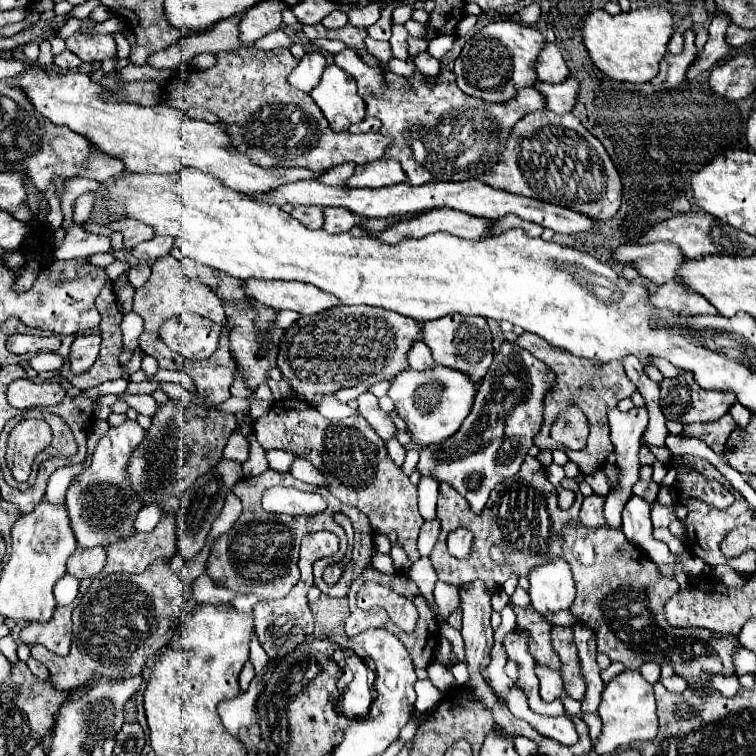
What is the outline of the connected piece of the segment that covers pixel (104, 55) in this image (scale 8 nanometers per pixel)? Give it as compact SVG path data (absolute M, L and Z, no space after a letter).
M81 32L67 38L67 50L77 54L83 62L103 62L115 58L117 44L113 36L85 36Z

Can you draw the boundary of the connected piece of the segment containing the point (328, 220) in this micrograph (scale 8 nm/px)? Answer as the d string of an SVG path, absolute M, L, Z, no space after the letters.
M325 208L323 216L325 216L325 222L321 228L329 234L349 232L357 224L357 218L347 208Z

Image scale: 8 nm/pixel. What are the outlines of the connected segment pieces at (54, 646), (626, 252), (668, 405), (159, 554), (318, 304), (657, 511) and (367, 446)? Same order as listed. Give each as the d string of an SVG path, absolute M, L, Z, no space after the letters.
M77 600L69 606L57 606L53 620L49 624L31 624L21 630L21 642L33 646L43 644L47 650L65 656L71 644L71 612L75 610Z
M649 242L643 246L619 246L613 250L621 264L633 264L641 276L651 278L657 284L665 284L677 276L677 270L685 262L683 252L673 242Z
M679 374L679 378L661 382L661 410L667 420L691 424L691 422L705 422L717 420L729 412L731 404L735 402L729 392L713 392L703 390L695 384L689 374Z
M163 514L155 530L139 532L107 548L103 578L111 574L139 574L157 558L171 558L176 550L176 526L173 515Z
M245 280L241 282L245 296L257 300L273 310L293 310L303 316L311 316L323 312L325 308L333 308L341 304L333 300L327 292L305 284L305 282L289 282L289 280Z
M653 502L651 520L653 520L653 526L669 526L673 520L677 520L675 506L663 506L659 502Z
M289 398L273 404L271 412L253 422L253 434L265 450L281 448L295 456L307 458L331 484L331 494L345 506L355 506L369 516L371 528L379 534L397 534L397 544L405 550L411 562L419 560L417 536L423 518L417 510L417 488L409 482L401 468L389 460L383 440L373 432L363 416L345 420L327 420L315 412L311 404Z

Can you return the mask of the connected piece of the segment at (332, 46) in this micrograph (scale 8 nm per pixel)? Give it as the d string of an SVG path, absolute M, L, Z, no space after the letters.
M325 38L323 40L311 40L311 44L317 46L319 50L329 52L329 54L337 54L337 52L341 52L345 48L345 44L337 42L337 40L325 40Z

